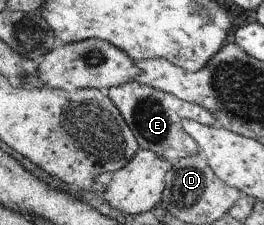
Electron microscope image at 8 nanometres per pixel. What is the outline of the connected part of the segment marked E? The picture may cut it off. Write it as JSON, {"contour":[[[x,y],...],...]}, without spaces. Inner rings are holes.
{"contour":[[[136,80],[110,88],[106,93],[120,110],[140,148],[153,151],[172,163],[200,151],[194,138],[183,128],[180,109],[184,107],[184,101],[180,101],[179,97]]]}

